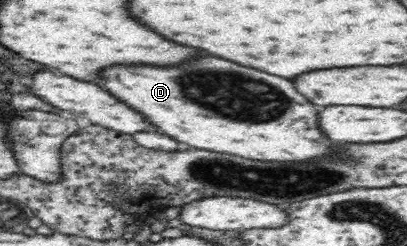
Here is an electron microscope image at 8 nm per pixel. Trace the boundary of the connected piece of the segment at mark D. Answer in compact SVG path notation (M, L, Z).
M202 56L164 68L116 64L102 70L96 84L142 114L151 128L192 148L268 162L304 162L332 152L332 142L318 130L316 105L298 94L290 80L222 58Z

